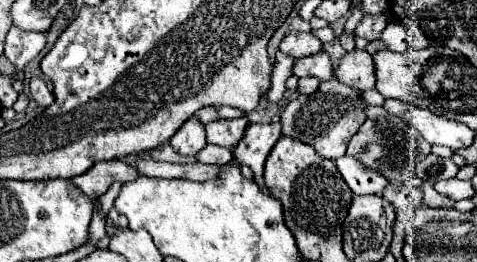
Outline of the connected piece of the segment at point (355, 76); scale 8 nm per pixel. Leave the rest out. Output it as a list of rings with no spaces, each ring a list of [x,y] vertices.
[[[350,51],[344,55],[340,65],[336,67],[336,79],[348,87],[356,87],[356,91],[366,91],[376,87],[376,67],[374,59],[368,51]]]

